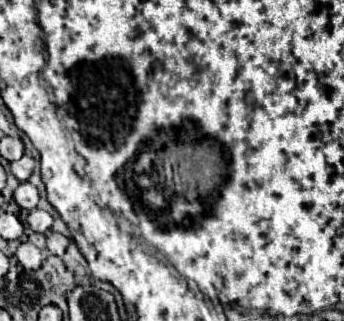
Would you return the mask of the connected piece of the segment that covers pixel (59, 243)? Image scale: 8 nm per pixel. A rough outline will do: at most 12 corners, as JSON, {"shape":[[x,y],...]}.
{"shape":[[48,232],[46,248],[50,254],[62,256],[68,248],[68,238]]}

